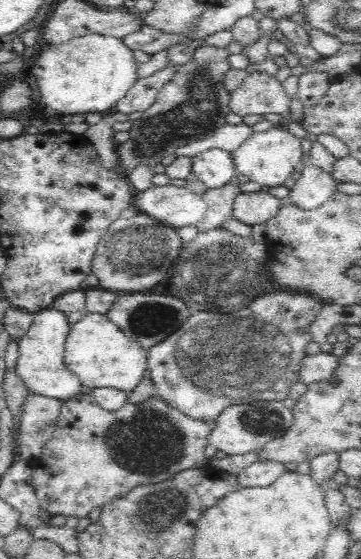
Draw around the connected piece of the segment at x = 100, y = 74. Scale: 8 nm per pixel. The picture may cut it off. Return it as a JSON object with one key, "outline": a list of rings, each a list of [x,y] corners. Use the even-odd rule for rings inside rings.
{"outline":[[[90,34],[78,36],[66,43],[47,43],[39,52],[37,60],[31,60],[29,74],[35,76],[35,84],[41,95],[41,100],[55,113],[64,115],[67,119],[82,118],[88,112],[110,113],[126,92],[135,84],[139,63],[133,57],[123,40],[116,36]]]}

